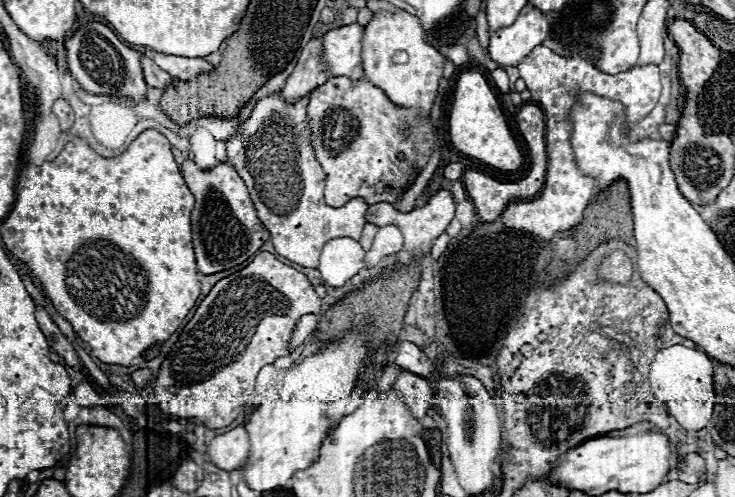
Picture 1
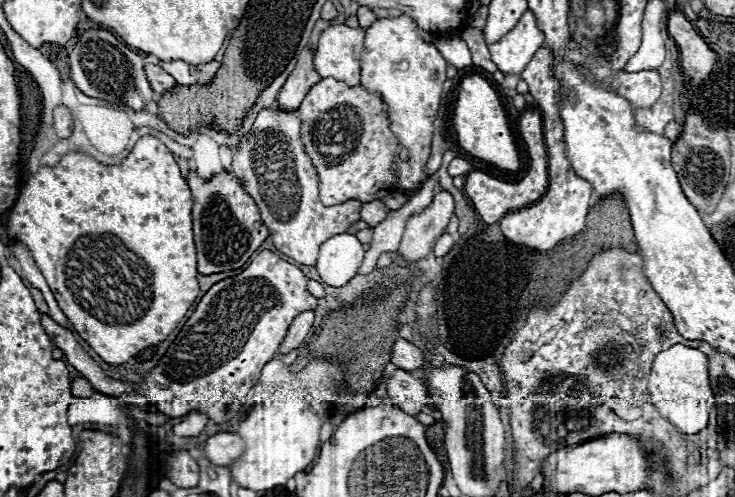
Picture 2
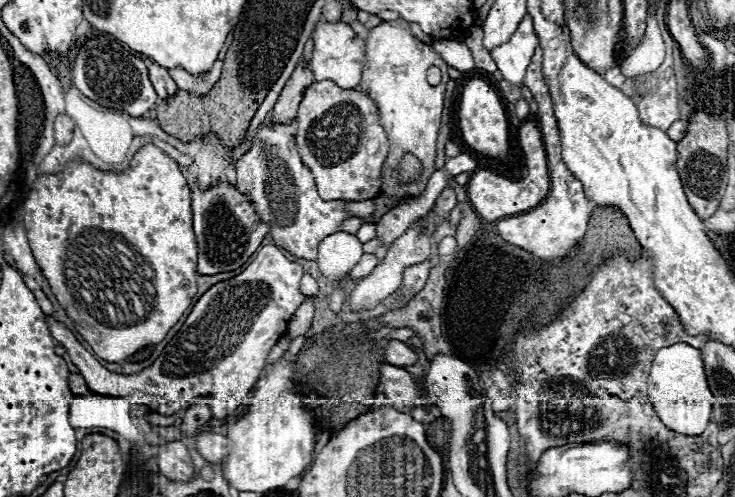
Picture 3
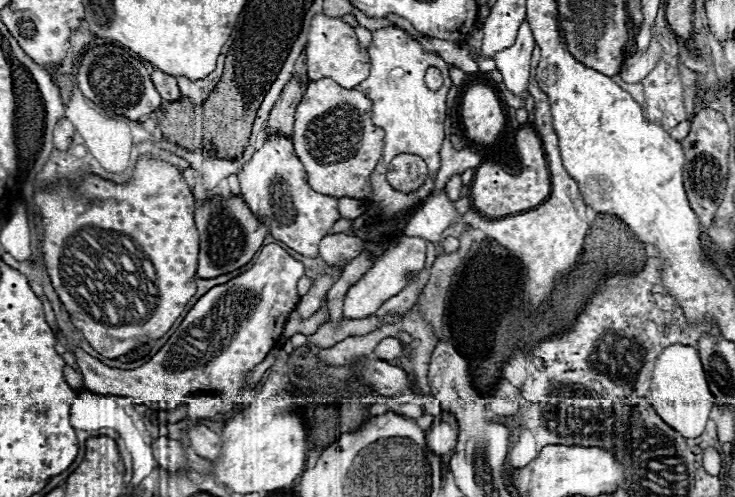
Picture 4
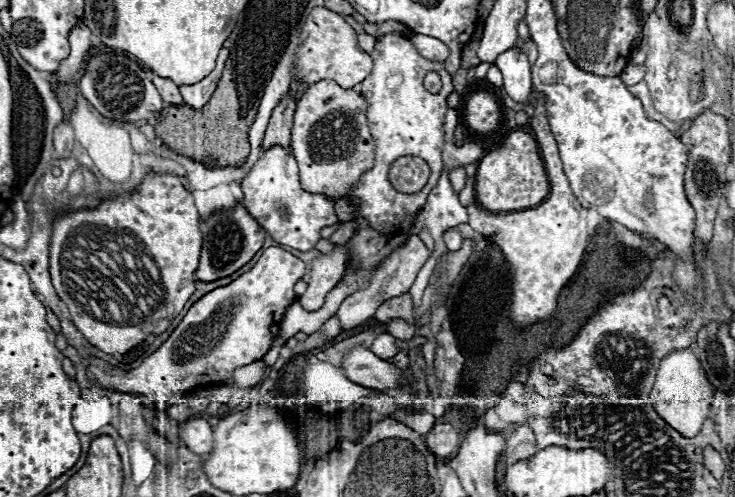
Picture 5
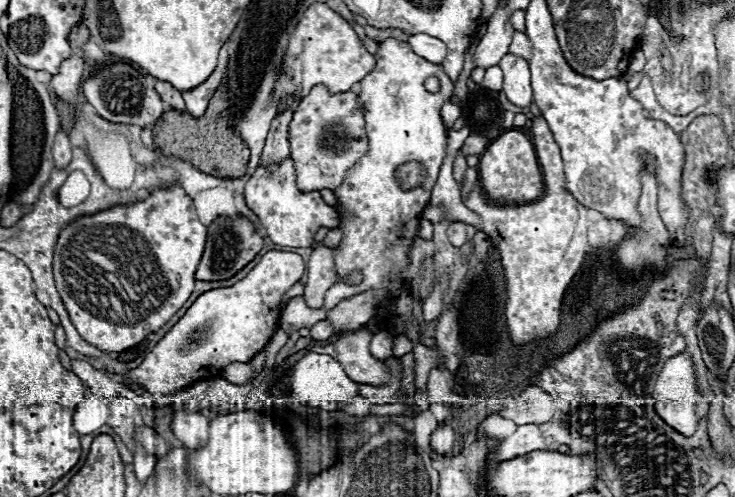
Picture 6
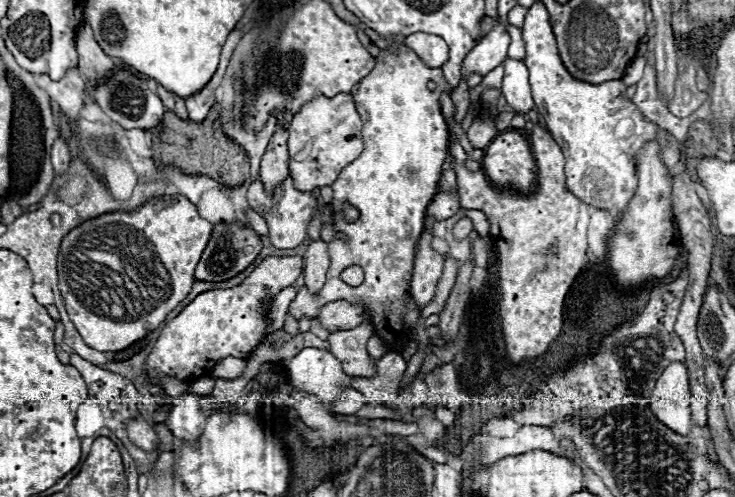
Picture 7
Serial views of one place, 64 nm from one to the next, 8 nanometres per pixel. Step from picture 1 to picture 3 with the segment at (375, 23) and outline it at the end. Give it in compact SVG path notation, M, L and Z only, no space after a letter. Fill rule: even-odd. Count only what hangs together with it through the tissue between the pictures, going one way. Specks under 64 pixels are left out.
M390 20L370 28L366 38L366 64L362 72L360 90L366 92L376 104L380 112L380 122L390 136L390 154L382 168L382 194L388 194L398 200L406 200L410 196L418 196L424 192L428 176L434 172L434 158L436 158L436 140L438 128L442 118L442 104L444 104L444 88L448 82L448 64L434 52L432 46L420 42L408 28L408 22ZM430 66L438 66L442 70L442 82L438 86L430 86L426 80L426 72ZM410 152L414 154L420 164L422 172L416 182L398 182L392 178L398 174L400 158Z

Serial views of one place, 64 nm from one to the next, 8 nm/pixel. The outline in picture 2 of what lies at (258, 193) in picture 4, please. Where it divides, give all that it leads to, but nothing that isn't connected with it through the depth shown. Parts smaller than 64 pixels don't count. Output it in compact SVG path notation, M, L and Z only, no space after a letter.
M276 102L268 108L262 108L250 132L264 134L246 134L246 140L238 142L232 154L232 168L246 192L254 198L276 250L300 264L316 266L320 246L336 234L348 234L360 220L362 202L348 200L344 206L324 206L320 202L320 180L312 160L304 150L300 126L298 114L280 110Z

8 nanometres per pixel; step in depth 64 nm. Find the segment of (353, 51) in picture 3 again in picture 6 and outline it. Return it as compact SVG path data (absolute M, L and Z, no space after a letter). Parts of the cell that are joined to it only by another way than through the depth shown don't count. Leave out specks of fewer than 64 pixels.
M316 2L304 12L302 20L298 22L290 38L286 62L282 68L282 76L278 80L278 96L280 100L292 94L302 98L316 84L326 84L330 92L346 92L366 74L370 74L372 68L374 56L364 50L352 26L334 10L330 10L326 4Z

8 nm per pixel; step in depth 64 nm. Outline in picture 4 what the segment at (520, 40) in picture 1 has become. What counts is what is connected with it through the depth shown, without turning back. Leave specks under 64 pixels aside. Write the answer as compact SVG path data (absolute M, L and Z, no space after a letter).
M522 22L516 42L512 46L496 52L496 56L494 56L496 66L504 76L504 84L514 94L526 92L528 76L530 76L530 58L532 58L534 46L536 46L536 42L534 42L530 26L528 26L528 22Z

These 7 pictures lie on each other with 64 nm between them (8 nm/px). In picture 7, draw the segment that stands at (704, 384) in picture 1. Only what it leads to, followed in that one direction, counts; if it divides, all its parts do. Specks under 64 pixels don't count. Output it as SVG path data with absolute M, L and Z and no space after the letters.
M686 362L668 364L668 368L656 380L650 410L662 424L666 424L668 428L672 428L682 436L688 436L692 428L690 400L692 392L688 384Z

